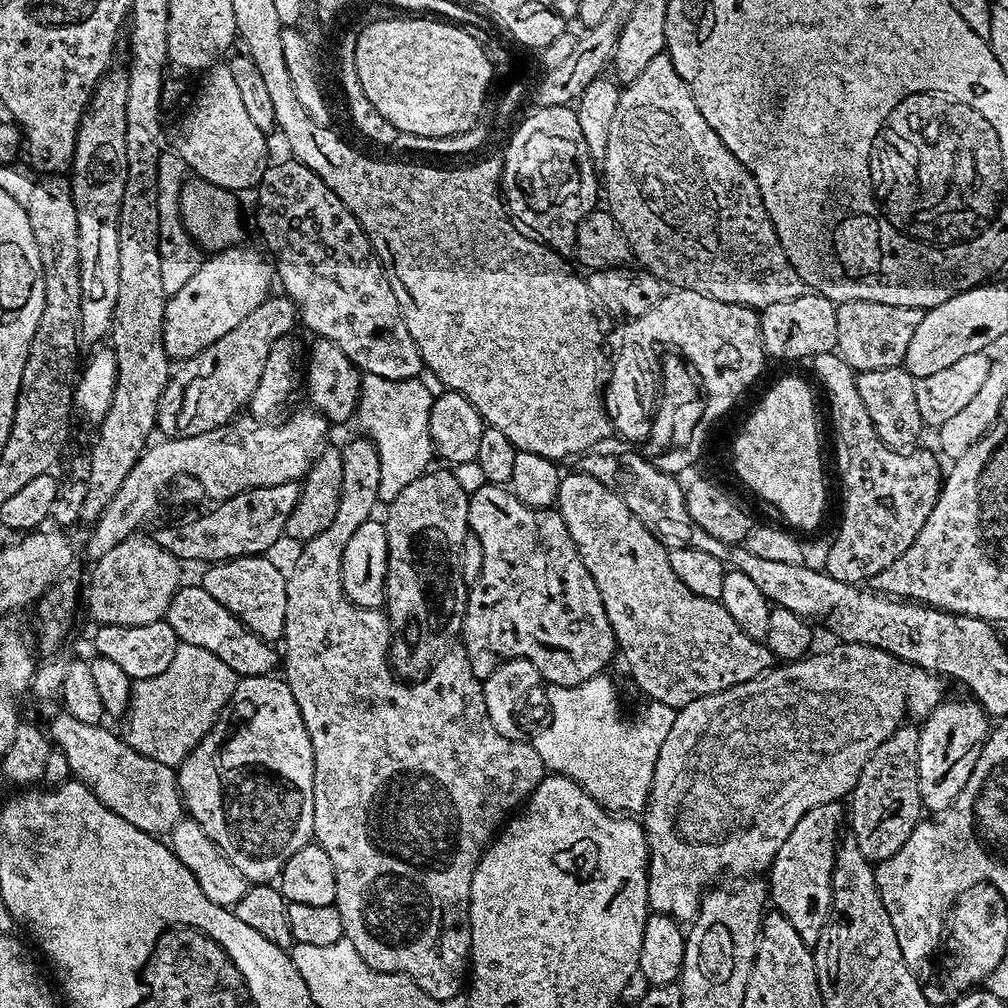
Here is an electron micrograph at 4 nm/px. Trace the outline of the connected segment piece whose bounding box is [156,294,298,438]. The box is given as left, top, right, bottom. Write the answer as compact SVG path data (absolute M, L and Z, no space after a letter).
M272 294L269 295L268 299L263 300L258 306L258 310L254 310L246 318L242 318L242 322L238 322L238 326L234 326L234 330L230 330L230 334L222 334L222 338L218 338L218 342L214 342L210 346L206 346L206 350L202 350L198 354L194 354L189 360L179 361L178 367L180 368L171 373L168 378L168 385L166 390L162 394L162 398L158 402L158 414L156 415L156 428L158 429L159 435L164 438L175 438L178 436L193 436L194 434L206 434L210 430L215 428L225 427L229 423L228 420L240 407L242 409L249 403L251 395L254 394L255 387L258 386L258 380L262 376L262 370L266 363L267 355L270 354L271 344L277 342L278 339L283 336L289 335L293 330L292 327L297 327L298 324L298 309L295 302L289 300L287 296L283 294Z

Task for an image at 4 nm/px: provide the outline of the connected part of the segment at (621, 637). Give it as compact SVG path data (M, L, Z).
M573 470L569 476L567 474L561 475L554 504L560 513L562 522L566 524L566 530L570 534L570 538L574 542L574 546L586 566L586 570L592 575L594 582L598 586L598 594L602 598L606 618L612 627L619 655L624 655L624 660L628 663L628 672L632 675L633 682L650 699L657 700L660 704L665 704L666 707L672 708L671 710L679 710L703 696L720 692L724 688L733 688L742 682L757 680L759 676L765 675L773 667L774 657L767 644L759 640L751 640L738 626L738 622L734 622L734 618L730 618L730 614L721 606L719 600L702 598L690 590L686 590L686 586L682 586L682 582L678 582L674 570L670 570L669 549L660 544L658 538L654 538L654 534L650 534L650 530L646 530L646 526L642 526L642 522L638 522L638 518L634 518L634 514L630 514L626 502L622 502L622 498L618 498L618 494L614 494L609 488L602 486L602 482L598 482L598 478L587 476L585 472L579 470Z

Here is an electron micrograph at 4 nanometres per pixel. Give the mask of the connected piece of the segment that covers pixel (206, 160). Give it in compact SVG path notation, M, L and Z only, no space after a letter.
M227 63L211 65L200 78L196 101L181 118L176 137L173 140L171 137L171 147L183 160L185 169L192 171L193 168L204 179L201 181L205 185L227 188L233 194L240 194L243 188L255 189L270 163L269 137L258 126L254 126Z

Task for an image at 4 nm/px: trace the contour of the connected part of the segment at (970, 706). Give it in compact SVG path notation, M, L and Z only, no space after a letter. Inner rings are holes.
M945 699L923 721L916 755L918 770L918 790L920 803L929 813L939 814L951 806L954 798L962 794L962 786L970 778L974 766L978 762L978 754L988 740L990 717L975 699L952 700Z

